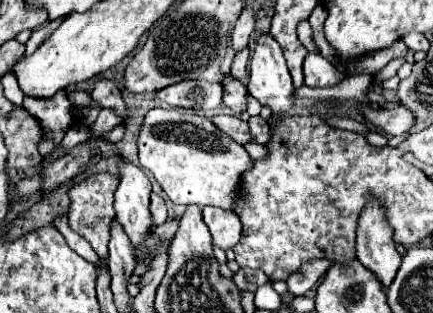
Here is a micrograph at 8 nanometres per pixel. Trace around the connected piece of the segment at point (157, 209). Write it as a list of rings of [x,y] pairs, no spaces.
[[[155,192],[151,194],[151,204],[149,204],[149,210],[151,210],[151,218],[155,224],[163,224],[167,220],[167,208],[165,208],[165,202],[161,196],[157,196]]]

